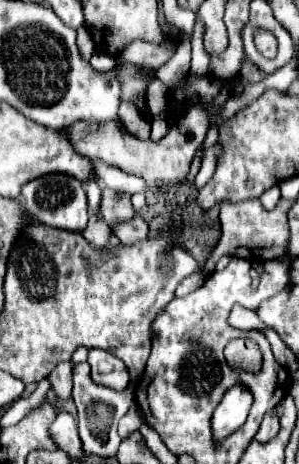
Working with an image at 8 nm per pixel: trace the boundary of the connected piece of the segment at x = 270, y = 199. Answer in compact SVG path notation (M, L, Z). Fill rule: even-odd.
M275 185L269 187L269 189L265 189L265 193L259 195L259 201L263 203L265 209L273 209L279 199L281 199L281 193L279 193L279 187L275 187Z

